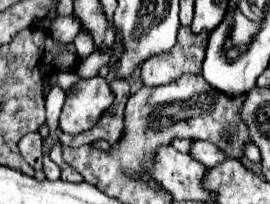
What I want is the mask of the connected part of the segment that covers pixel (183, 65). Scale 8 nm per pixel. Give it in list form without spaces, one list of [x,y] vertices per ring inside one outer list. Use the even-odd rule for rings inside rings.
[[[180,28],[176,46],[170,52],[164,52],[162,56],[152,56],[142,64],[144,86],[170,84],[186,72],[200,74],[200,66],[206,54],[206,36],[206,32],[192,34],[190,28]]]

